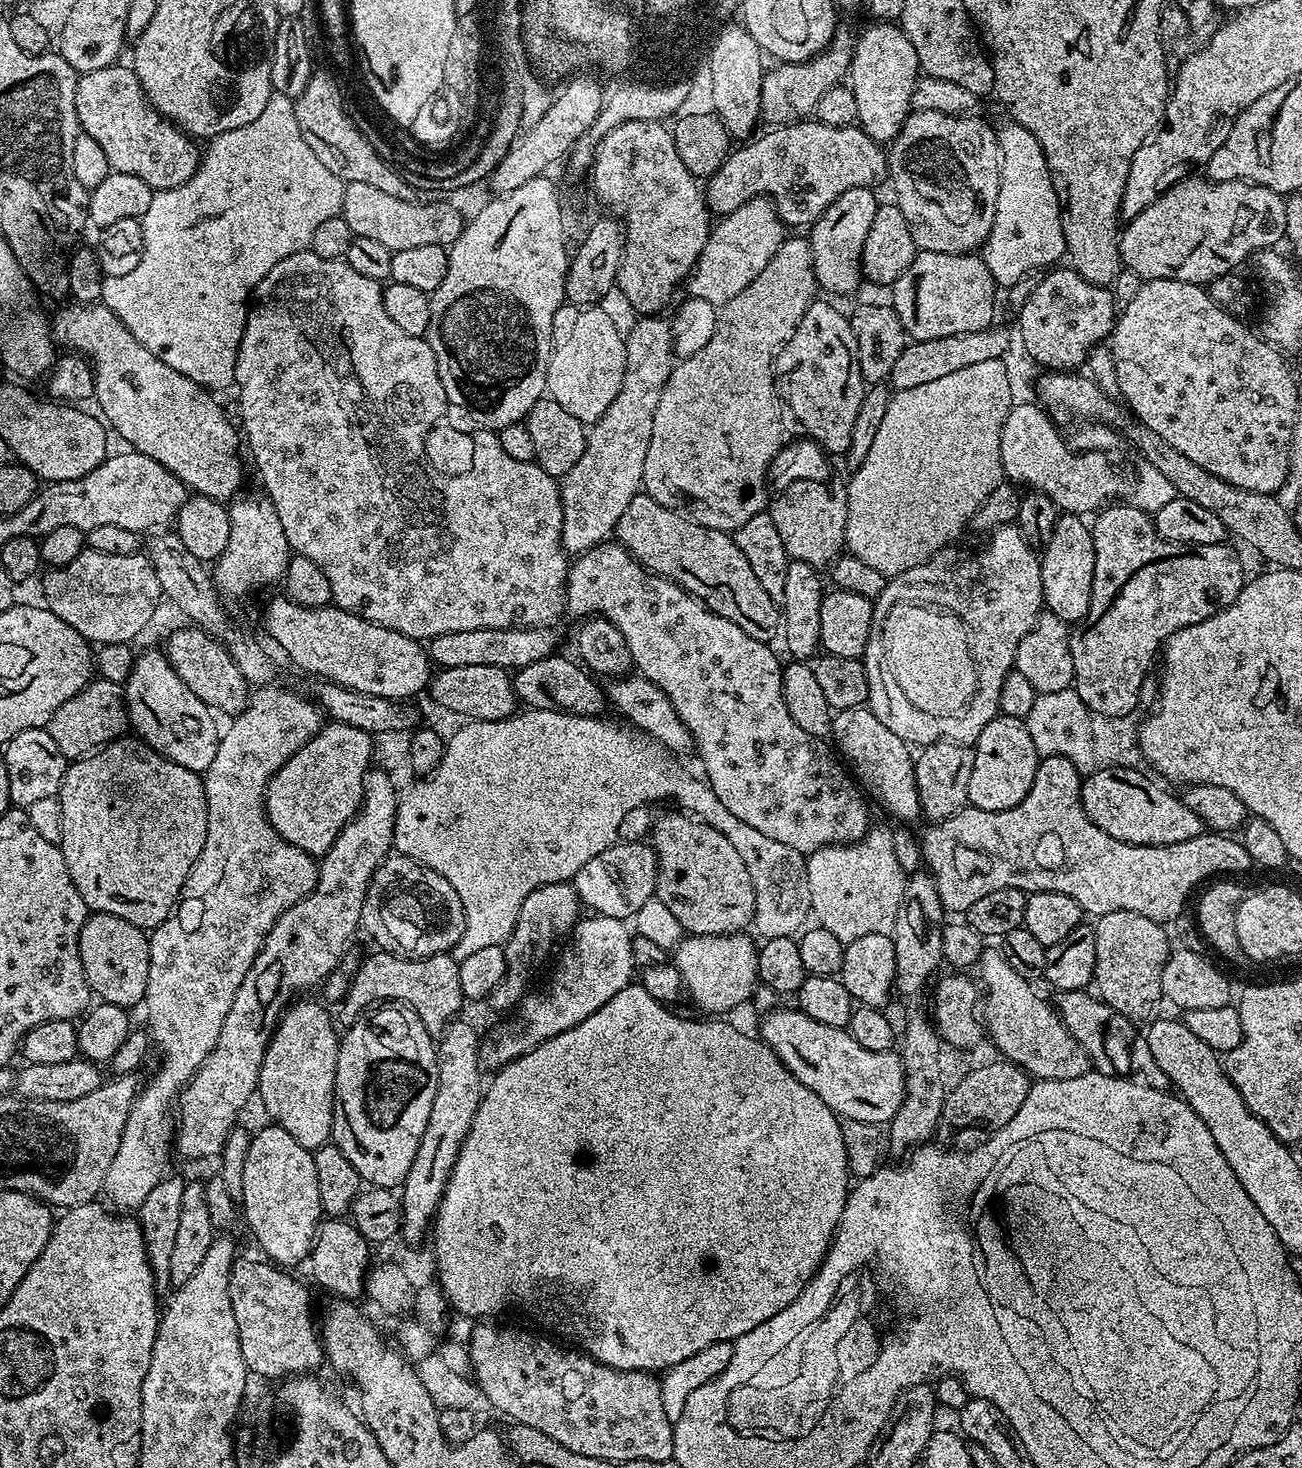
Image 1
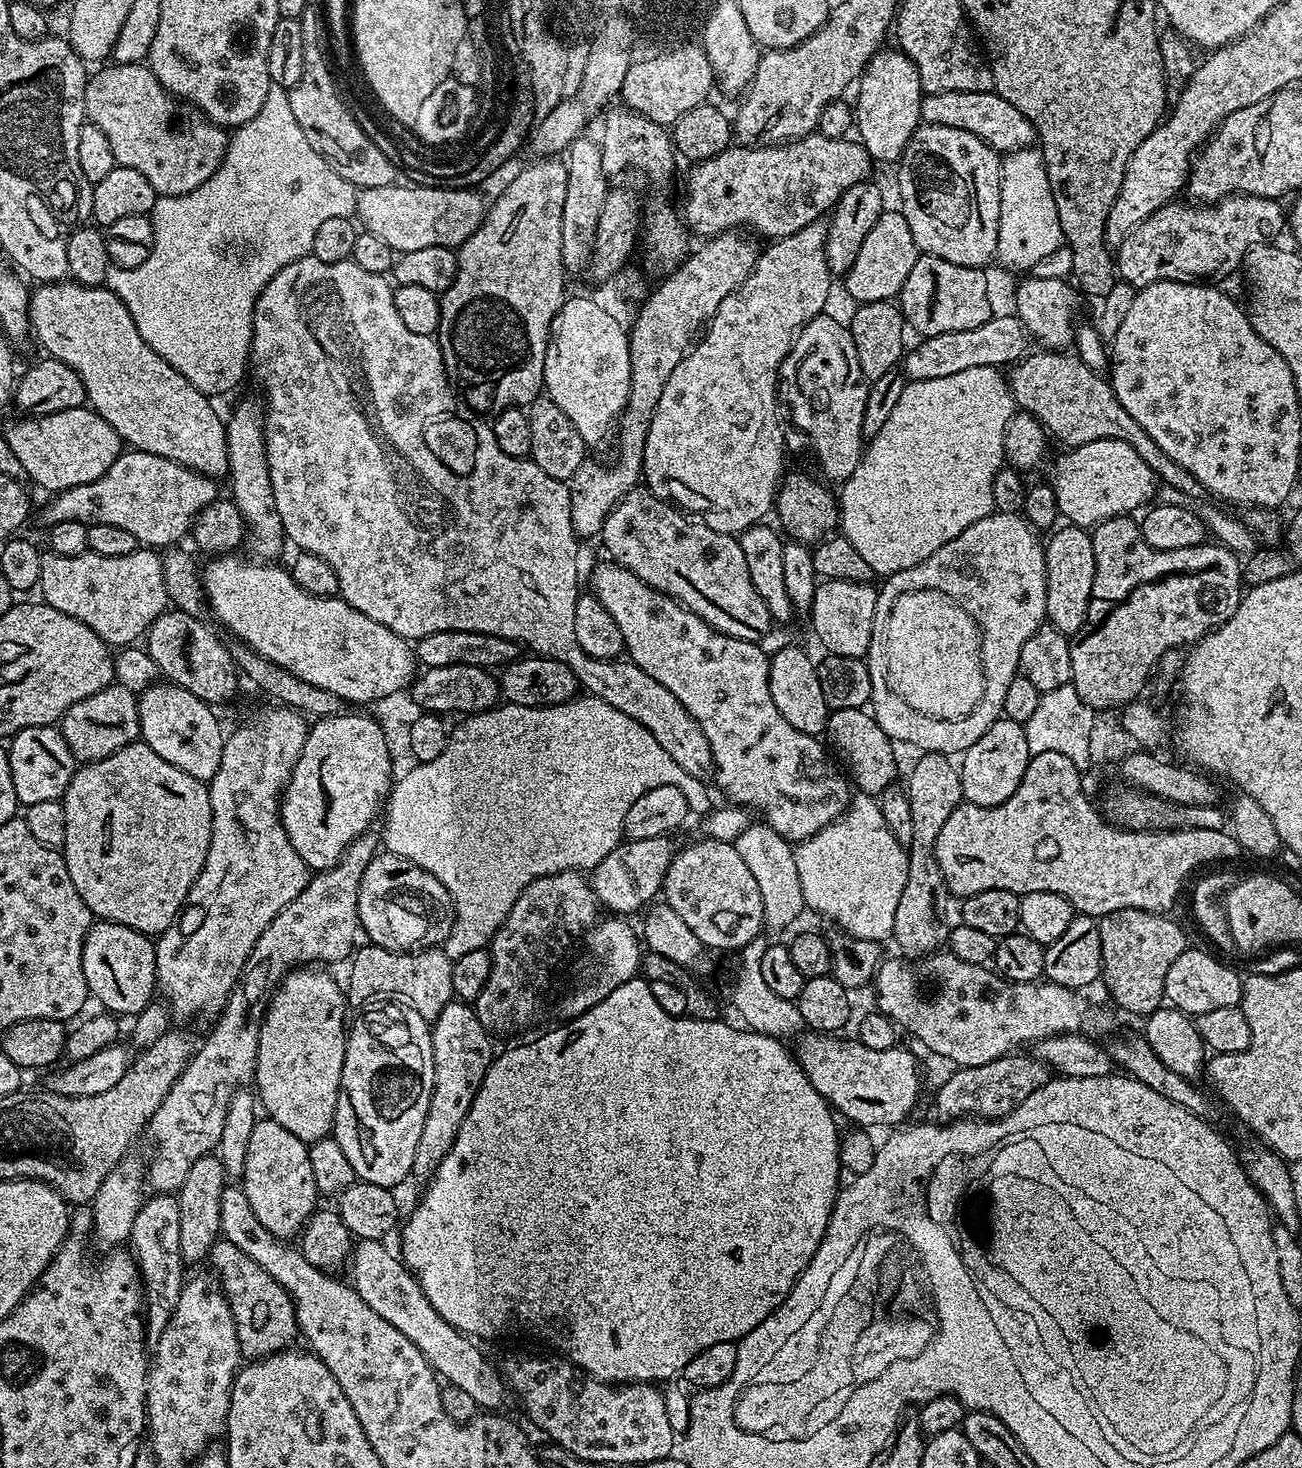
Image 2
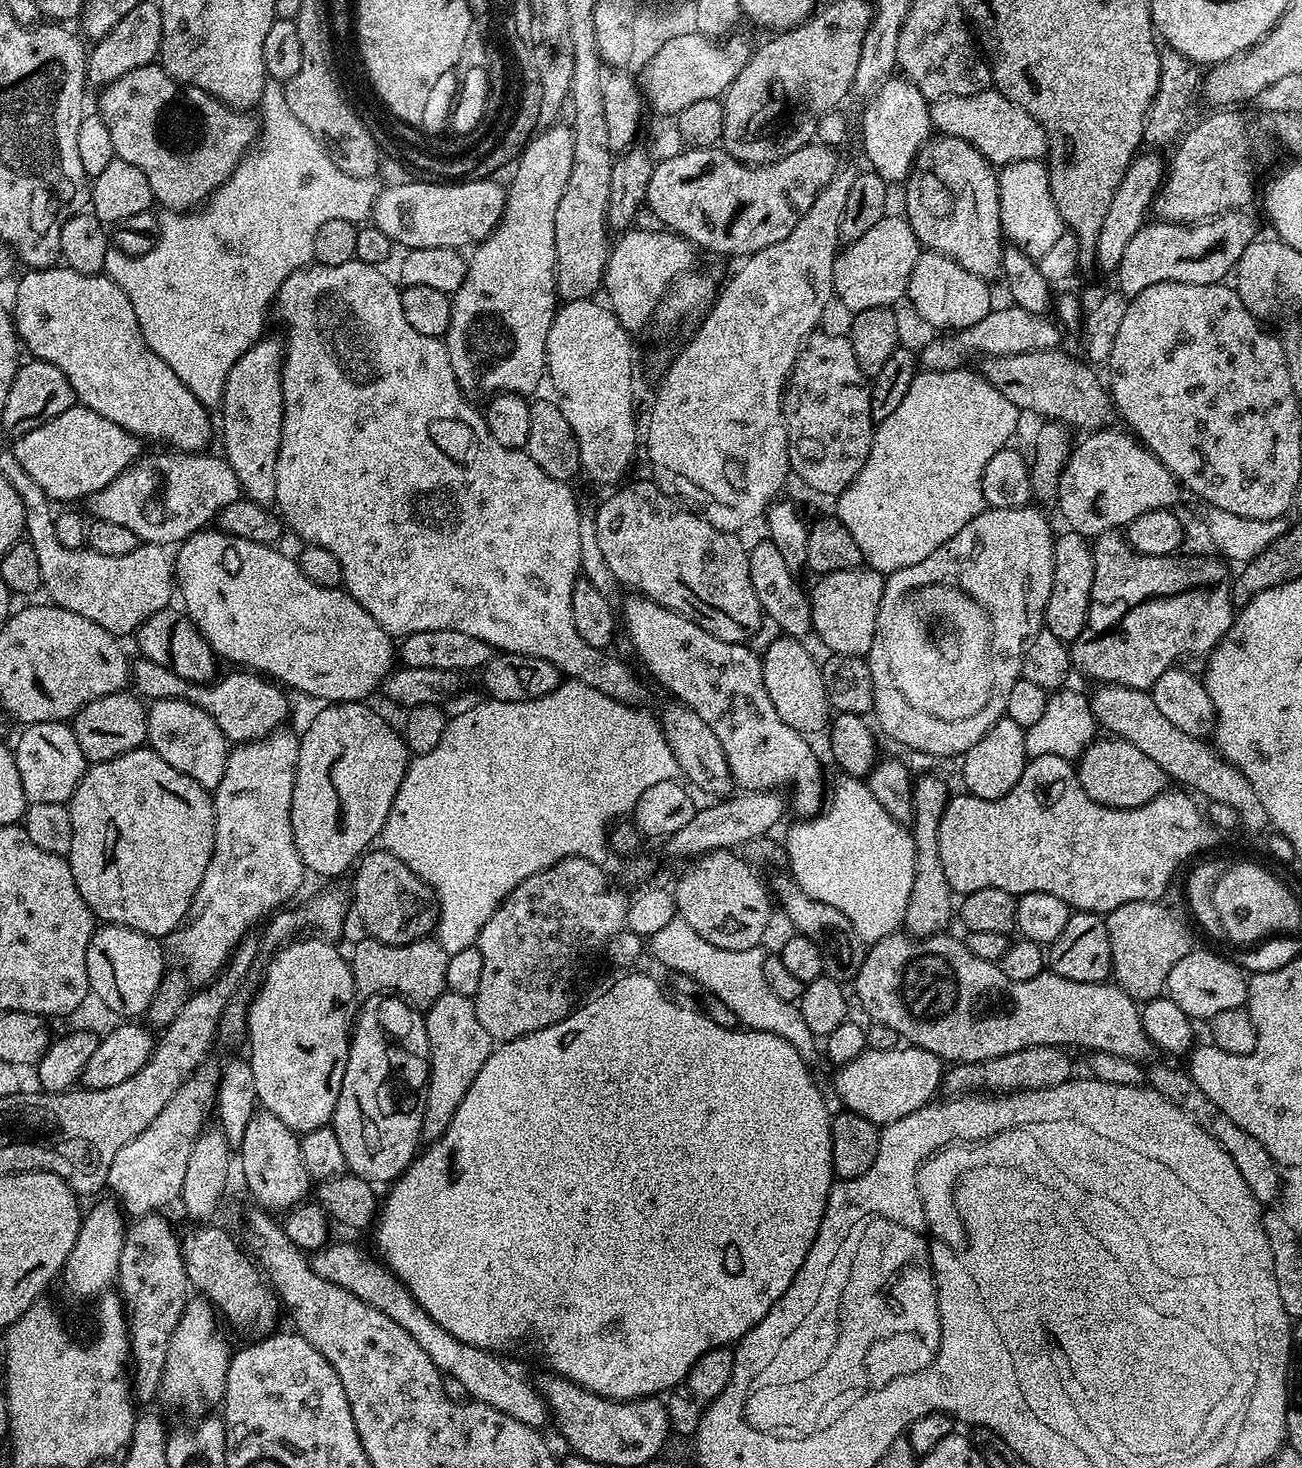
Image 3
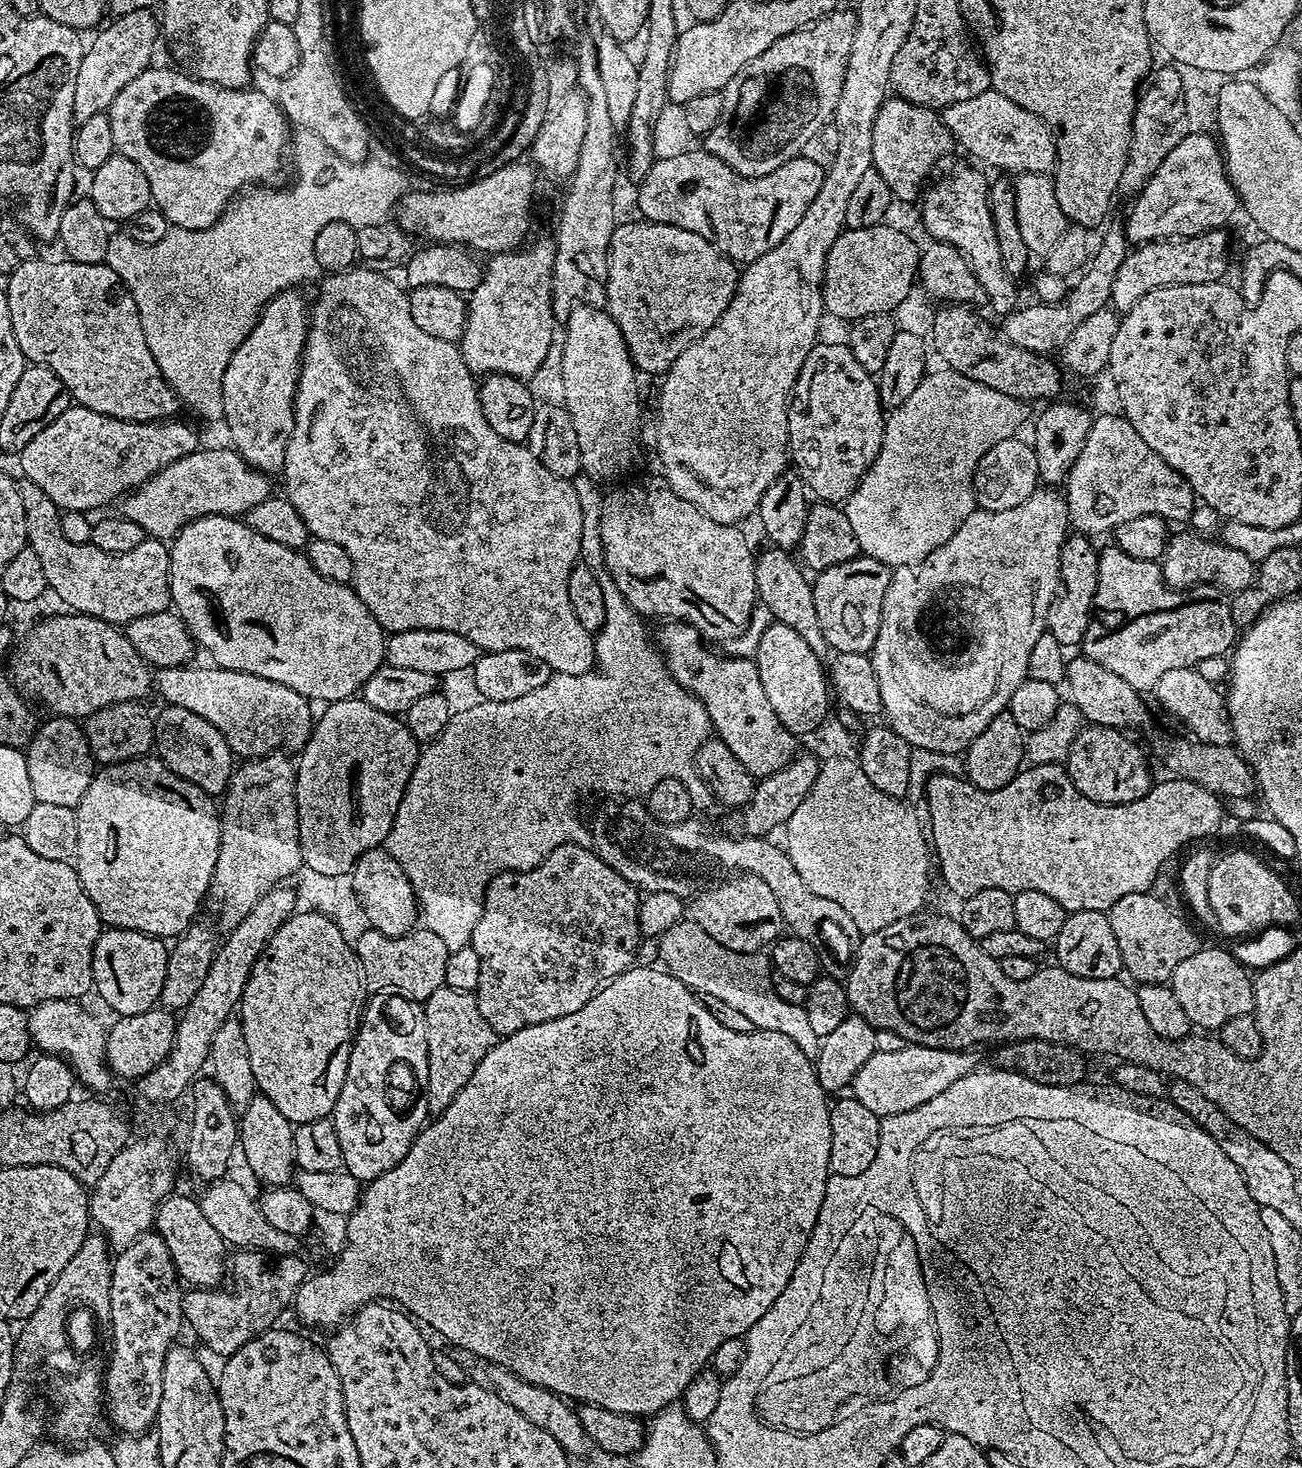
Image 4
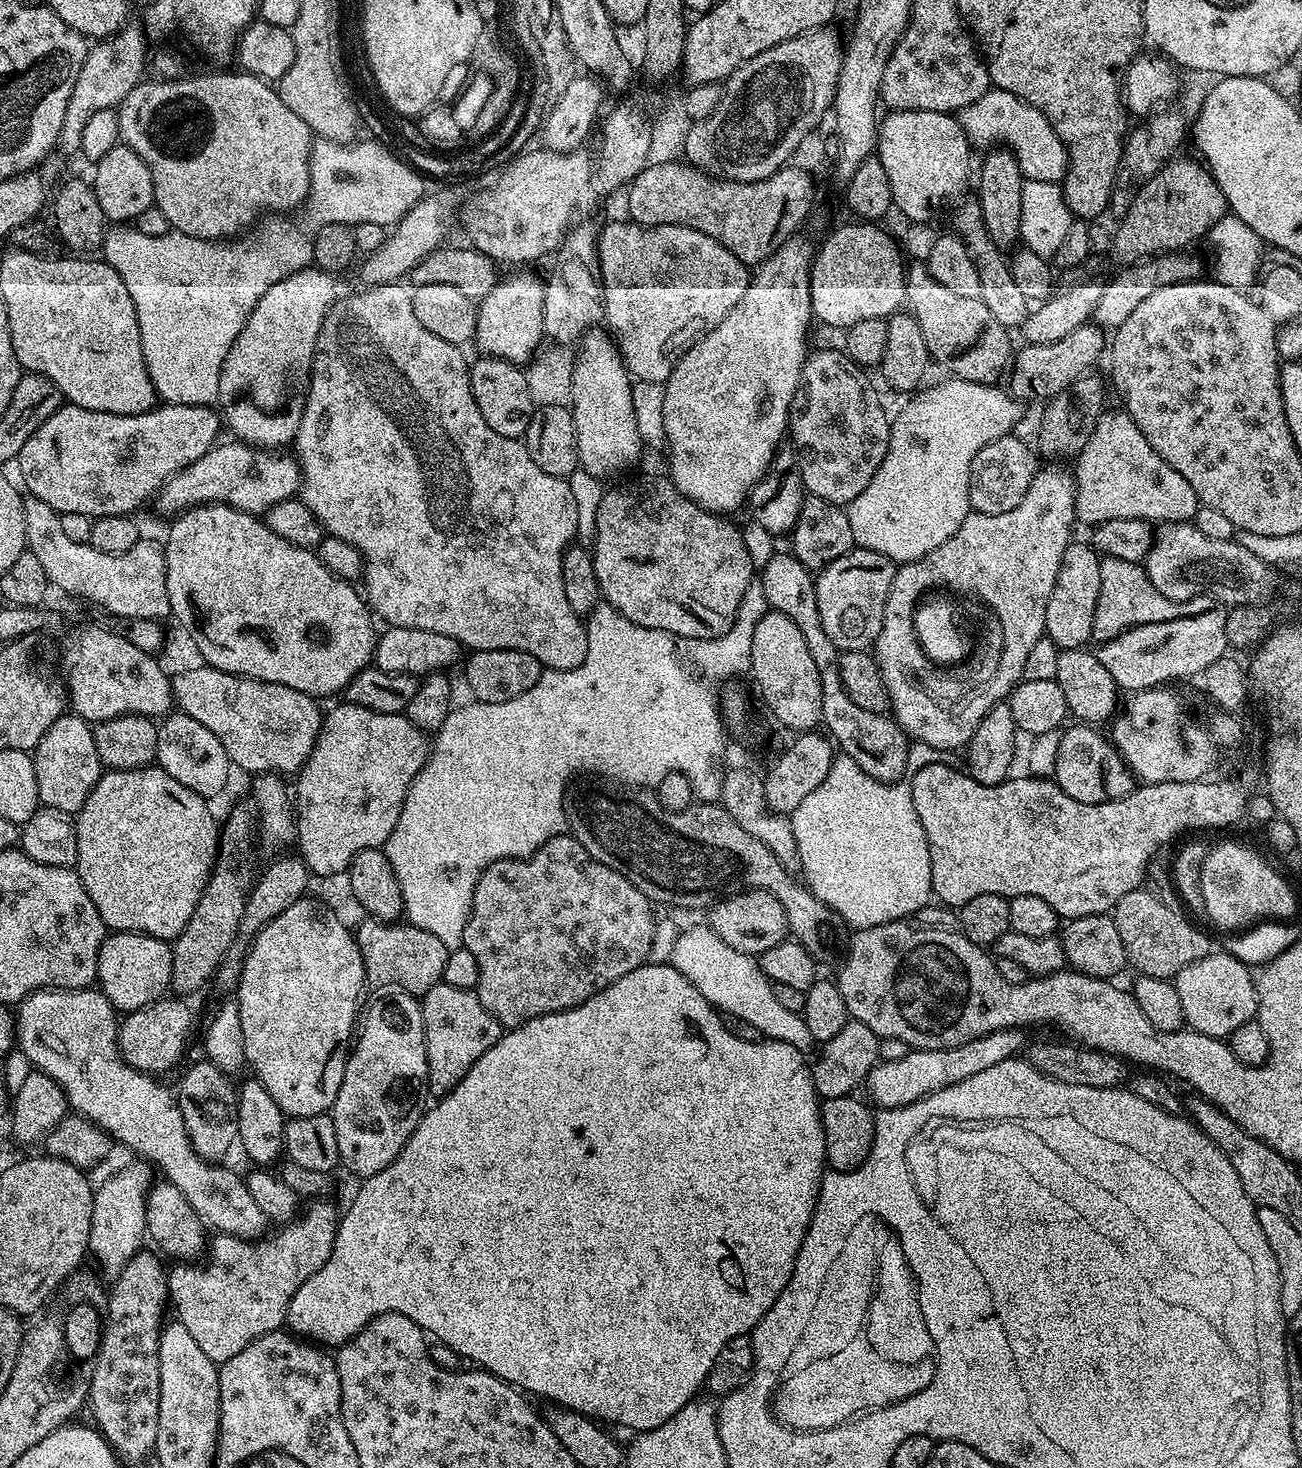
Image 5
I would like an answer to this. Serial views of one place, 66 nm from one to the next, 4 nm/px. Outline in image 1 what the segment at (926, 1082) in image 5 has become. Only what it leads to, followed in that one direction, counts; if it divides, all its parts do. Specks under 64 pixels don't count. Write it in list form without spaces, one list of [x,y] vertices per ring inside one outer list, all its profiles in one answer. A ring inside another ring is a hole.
[[[776,1006],[765,1011],[758,1031],[759,1039],[774,1050],[782,1066],[786,1066],[802,1086],[814,1090],[837,1117],[854,1118],[875,1126],[891,1124],[904,1101],[904,1067],[899,1051],[866,1050],[866,1046],[858,1046],[845,1029],[822,1026],[822,1022],[814,1022],[814,1018],[799,1007],[791,1007]]]

